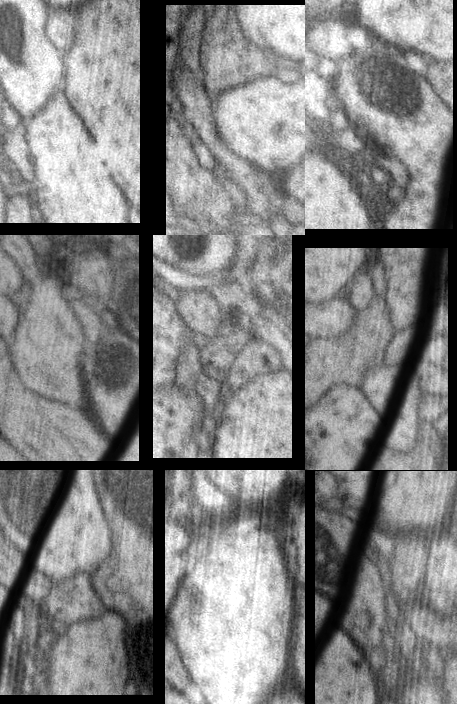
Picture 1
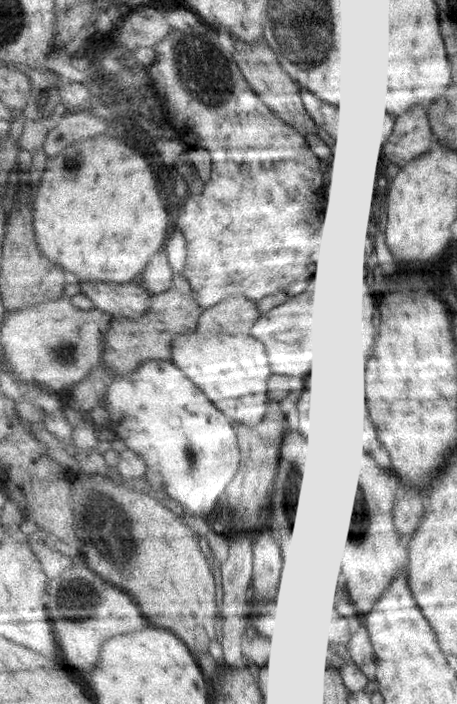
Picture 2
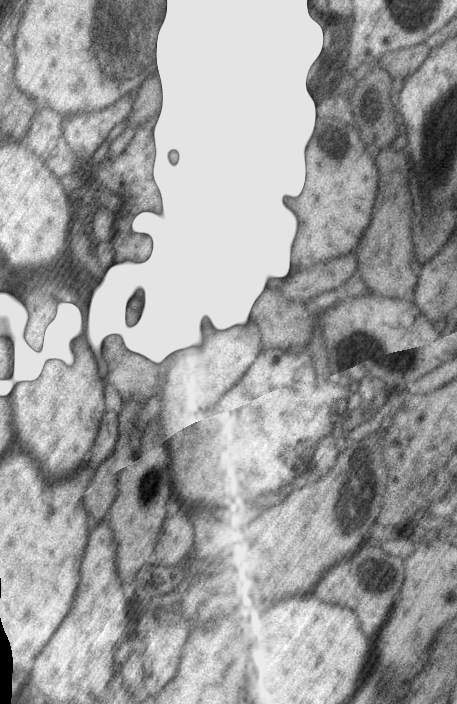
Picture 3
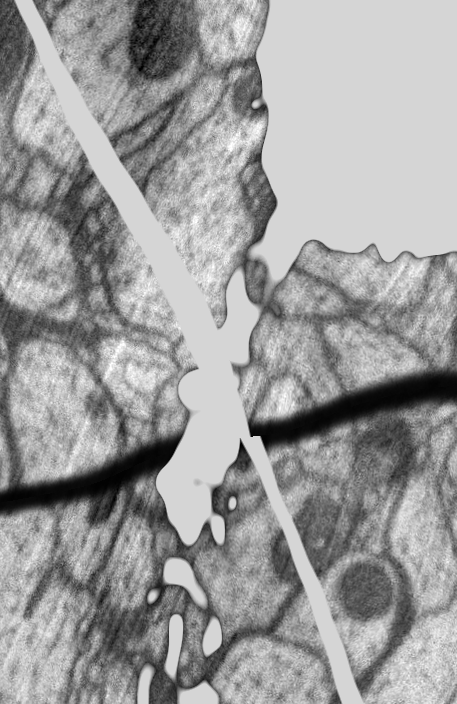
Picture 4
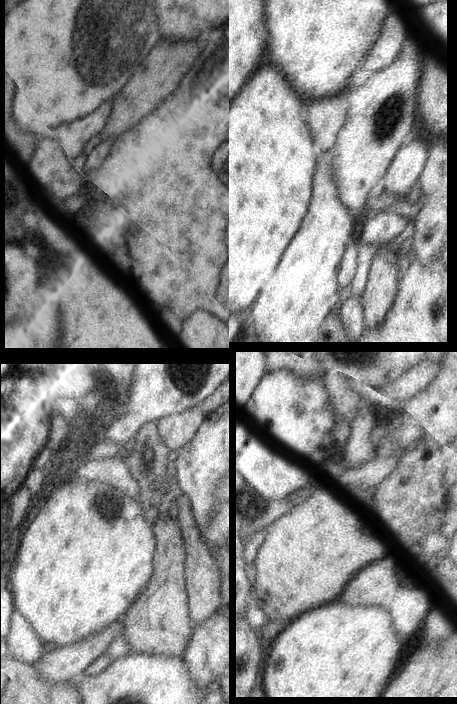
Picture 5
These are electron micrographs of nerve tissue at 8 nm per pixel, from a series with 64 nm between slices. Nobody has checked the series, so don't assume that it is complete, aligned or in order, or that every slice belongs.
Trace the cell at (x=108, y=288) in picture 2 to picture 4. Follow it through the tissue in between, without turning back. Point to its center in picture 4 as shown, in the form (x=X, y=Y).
(x=292, y=293)

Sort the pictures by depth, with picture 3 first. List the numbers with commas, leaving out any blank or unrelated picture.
3, 5, 2, 1, 4

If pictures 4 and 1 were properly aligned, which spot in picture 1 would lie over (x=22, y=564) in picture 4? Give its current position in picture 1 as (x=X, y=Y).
(x=100, y=103)

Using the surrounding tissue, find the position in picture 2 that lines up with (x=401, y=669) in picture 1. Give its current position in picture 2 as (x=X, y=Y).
(x=229, y=689)

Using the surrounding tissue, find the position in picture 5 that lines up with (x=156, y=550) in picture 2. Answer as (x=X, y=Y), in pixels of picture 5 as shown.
(x=327, y=535)

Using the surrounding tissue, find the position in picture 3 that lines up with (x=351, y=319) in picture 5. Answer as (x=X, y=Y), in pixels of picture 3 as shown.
(x=129, y=694)

